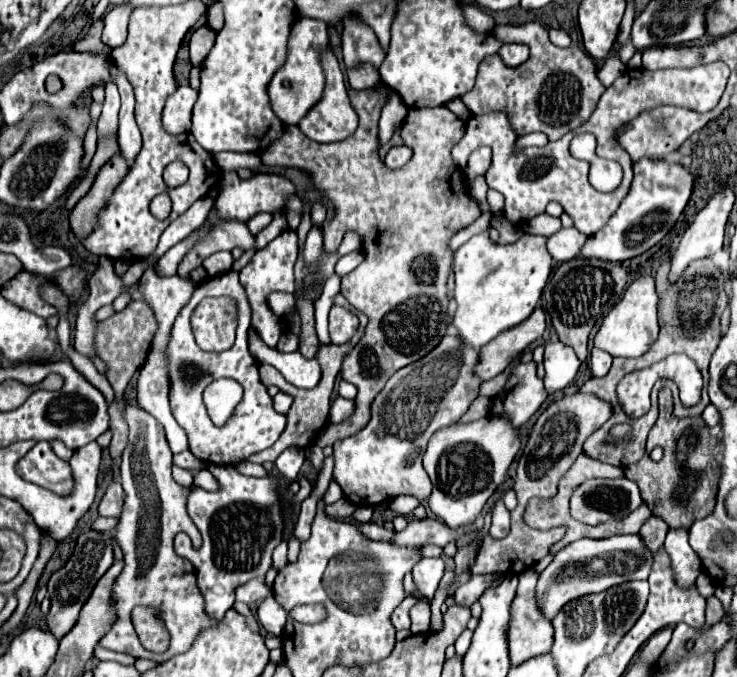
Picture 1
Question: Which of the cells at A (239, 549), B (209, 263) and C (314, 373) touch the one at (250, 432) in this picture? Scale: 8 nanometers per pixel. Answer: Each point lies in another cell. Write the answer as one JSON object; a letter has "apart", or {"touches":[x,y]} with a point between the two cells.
{"A":{"touches":[222,464]},"B":{"touches":[220,274]},"C":{"touches":[248,348]}}

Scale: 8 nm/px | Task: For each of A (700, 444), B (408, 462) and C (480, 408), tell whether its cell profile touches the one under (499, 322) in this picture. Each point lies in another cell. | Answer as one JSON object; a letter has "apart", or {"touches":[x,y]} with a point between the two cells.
{"A":"apart","B":{"touches":[463,343]},"C":"apart"}

